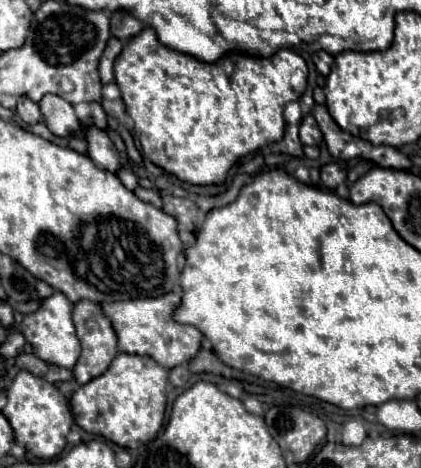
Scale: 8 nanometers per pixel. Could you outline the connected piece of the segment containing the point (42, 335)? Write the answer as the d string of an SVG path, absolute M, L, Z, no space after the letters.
M53 293L51 297L41 301L37 311L27 313L21 323L21 333L33 345L33 353L47 363L73 369L81 355L81 345L73 325L73 303L63 293Z

